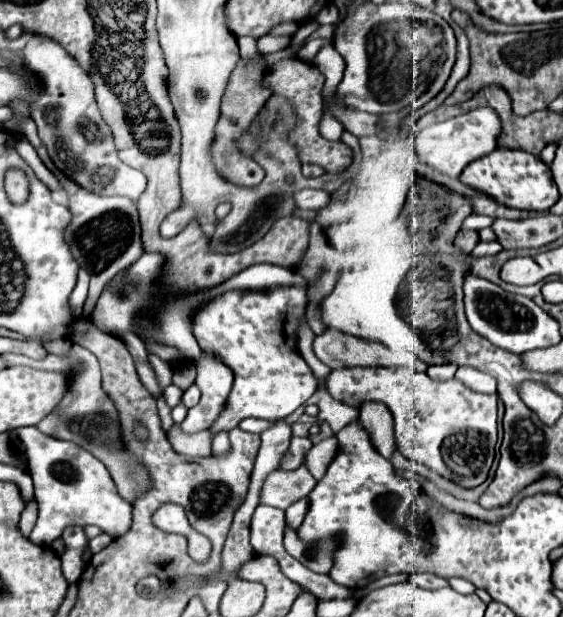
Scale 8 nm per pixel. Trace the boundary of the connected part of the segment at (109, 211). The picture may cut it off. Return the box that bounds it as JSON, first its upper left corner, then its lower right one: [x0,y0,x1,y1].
[23,117,143,317]

